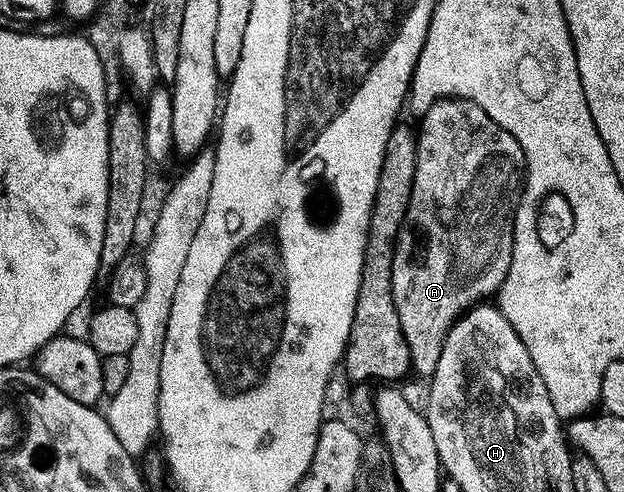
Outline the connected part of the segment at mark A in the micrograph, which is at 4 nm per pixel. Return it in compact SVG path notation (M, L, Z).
M445 99L437 103L425 117L419 122L418 140L416 142L416 178L414 179L414 191L410 195L410 207L400 228L400 238L397 239L392 255L392 280L390 288L392 301L396 304L396 310L400 316L400 326L404 328L404 338L408 340L408 346L412 352L412 364L415 372L431 375L436 372L440 356L444 350L444 341L448 338L448 332L452 329L454 321L450 319L461 314L460 301L464 299L465 306L472 307L479 303L487 302L499 294L500 288L506 283L506 275L510 275L510 263L514 259L514 235L516 234L516 211L520 208L522 194L526 188L526 162L524 152L510 135L482 107L478 107L472 101L461 101L459 99Z

